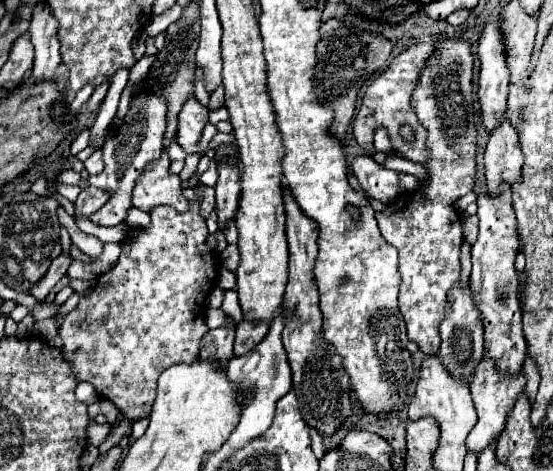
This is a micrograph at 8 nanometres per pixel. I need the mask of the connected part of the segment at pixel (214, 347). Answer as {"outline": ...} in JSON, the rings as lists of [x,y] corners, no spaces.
{"outline":[[[227,321],[227,325],[217,327],[203,337],[199,357],[203,359],[211,357],[213,361],[225,365],[233,357],[233,341],[235,341],[235,325]]]}

